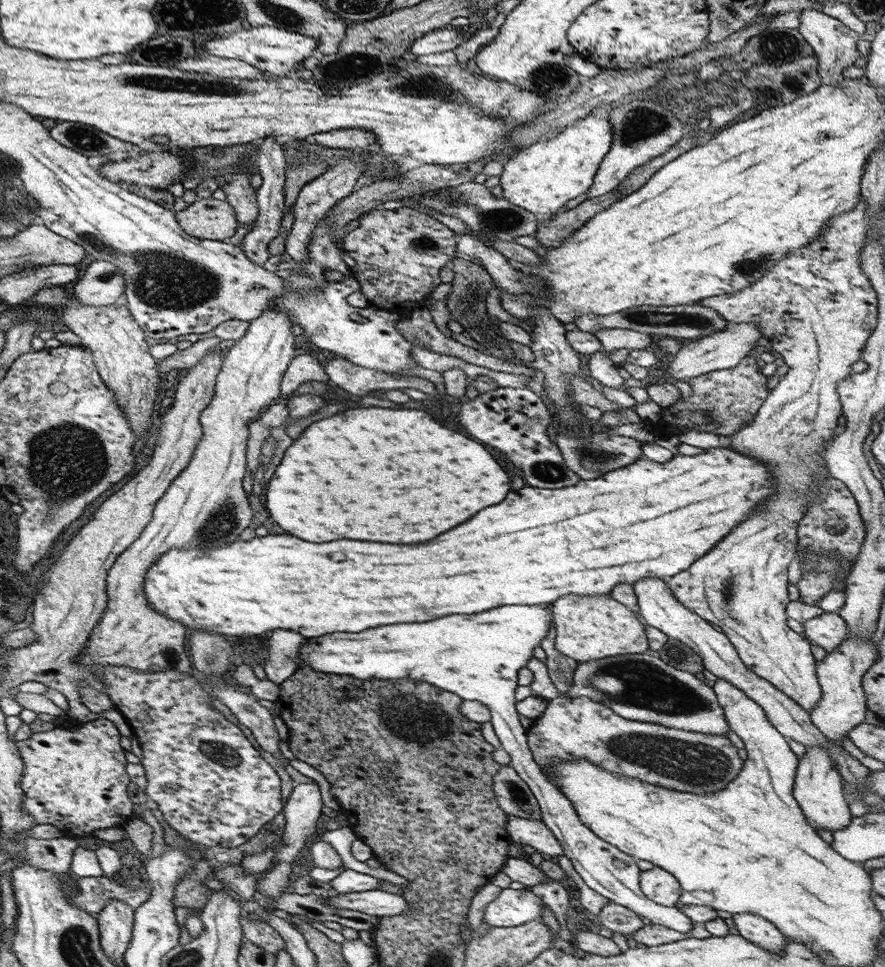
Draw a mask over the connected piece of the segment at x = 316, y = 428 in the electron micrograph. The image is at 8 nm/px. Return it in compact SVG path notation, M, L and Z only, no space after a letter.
M353 408L345 410L339 414L333 414L329 418L323 418L319 422L313 422L307 426L297 440L285 450L279 466L275 468L269 484L267 484L267 494L265 494L265 508L269 516L279 524L281 530L307 540L307 542L325 542L325 540L339 540L339 538L349 538L349 540L369 540L369 542L391 542L391 544L417 544L431 540L439 536L441 532L447 532L449 528L469 520L475 512L479 512L485 506L497 504L505 498L509 492L509 478L505 470L497 464L497 460L477 442L439 426L431 416L427 416L421 410L391 410L391 408Z

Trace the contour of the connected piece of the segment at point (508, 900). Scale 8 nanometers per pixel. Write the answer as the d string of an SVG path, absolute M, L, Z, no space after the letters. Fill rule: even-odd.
M505 888L483 910L483 922L491 927L514 927L527 921L541 919L542 901L530 890Z

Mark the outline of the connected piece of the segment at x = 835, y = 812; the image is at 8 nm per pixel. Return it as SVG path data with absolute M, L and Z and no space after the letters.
M807 747L805 753L798 760L795 776L793 778L793 790L791 795L801 807L801 813L805 815L807 823L815 829L833 832L845 827L851 821L851 814L845 803L844 792L841 786L841 773L831 761L831 755L821 750L821 747Z

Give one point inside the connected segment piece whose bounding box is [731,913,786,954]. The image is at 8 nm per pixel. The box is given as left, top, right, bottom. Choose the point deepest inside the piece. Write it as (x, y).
(759, 932)

